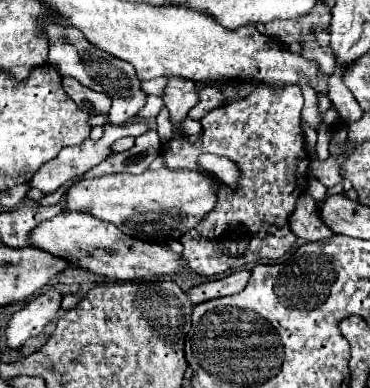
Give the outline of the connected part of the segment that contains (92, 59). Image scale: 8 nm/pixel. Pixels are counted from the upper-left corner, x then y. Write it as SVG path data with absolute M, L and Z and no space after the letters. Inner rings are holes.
M49 23L49 27L45 29L45 35L49 37L49 63L55 69L59 69L59 73L63 77L69 75L69 77L77 79L81 85L87 85L91 89L111 95L113 105L109 111L109 121L113 125L131 121L139 113L139 109L147 103L147 93L141 89L141 79L137 77L135 69L129 63L119 61L119 59L107 55L105 51L89 45L89 41L85 41L85 37L81 35L79 29L57 27L57 25Z

